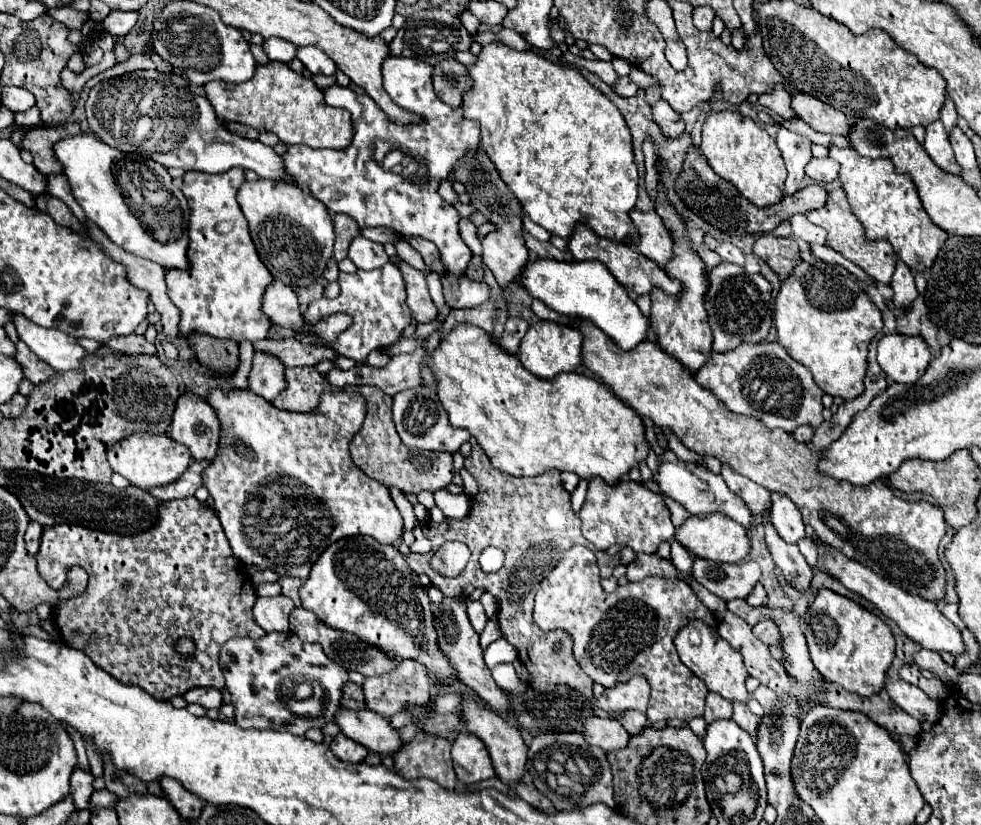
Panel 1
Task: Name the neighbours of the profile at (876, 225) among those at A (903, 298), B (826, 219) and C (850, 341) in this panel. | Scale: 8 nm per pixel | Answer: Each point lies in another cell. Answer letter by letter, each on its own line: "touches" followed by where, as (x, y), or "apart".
A: touches (905, 263)
B: touches (862, 226)
C: apart

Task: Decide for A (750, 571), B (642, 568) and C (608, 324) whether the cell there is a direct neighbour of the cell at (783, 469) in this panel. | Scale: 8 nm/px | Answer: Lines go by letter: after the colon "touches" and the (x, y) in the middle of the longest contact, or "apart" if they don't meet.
A: apart
B: apart
C: touches (610, 338)

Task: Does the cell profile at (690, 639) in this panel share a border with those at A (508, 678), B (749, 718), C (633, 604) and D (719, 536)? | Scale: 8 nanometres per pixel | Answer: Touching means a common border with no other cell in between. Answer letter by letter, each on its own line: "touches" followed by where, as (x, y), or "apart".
A: apart
B: touches (739, 702)
C: touches (679, 655)
D: apart

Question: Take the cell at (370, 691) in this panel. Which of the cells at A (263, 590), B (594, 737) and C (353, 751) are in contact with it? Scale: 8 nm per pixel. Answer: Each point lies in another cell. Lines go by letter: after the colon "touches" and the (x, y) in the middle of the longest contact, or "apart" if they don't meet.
A: apart
B: apart
C: apart

